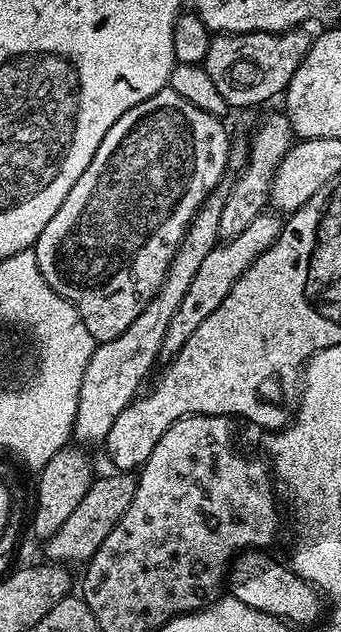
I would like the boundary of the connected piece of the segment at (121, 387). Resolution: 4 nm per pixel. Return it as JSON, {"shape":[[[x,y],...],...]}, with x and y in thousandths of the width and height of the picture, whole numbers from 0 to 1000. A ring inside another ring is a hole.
{"shape":[[[625,305],[610,310],[610,316],[587,326],[587,332],[566,343],[540,380],[522,388],[457,468],[370,519],[370,527],[296,543],[276,552],[252,578],[252,590],[240,590],[229,653],[217,657],[211,674],[211,695],[226,703],[302,703],[334,666],[346,666],[346,653],[358,653],[358,647],[370,647],[390,631],[413,623],[411,611],[419,609],[422,598],[443,590],[446,579],[469,568],[475,540],[487,540],[487,521],[496,519],[510,495],[522,495],[522,483],[534,483],[545,457],[557,457],[569,437],[604,408],[604,400],[625,397],[633,386],[648,383],[639,350],[651,350],[654,323],[654,307]]]}

